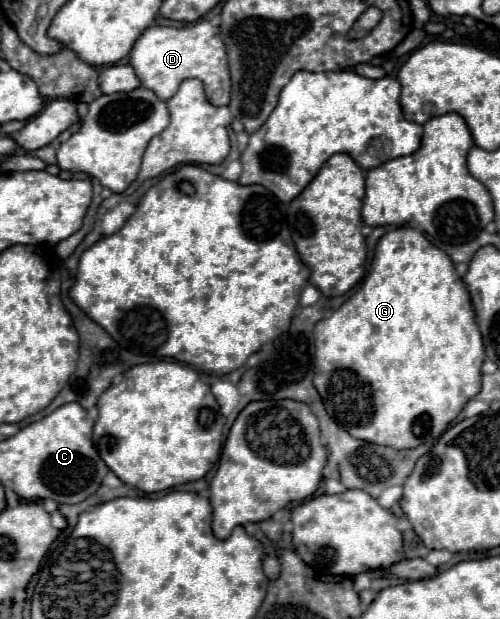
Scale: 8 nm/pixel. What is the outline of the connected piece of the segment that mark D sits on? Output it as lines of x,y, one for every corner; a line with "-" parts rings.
199,20
193,26
185,28
167,28
167,26
151,26
147,28
135,42
129,54
129,66
135,70
143,88
153,90
157,98
163,102
169,100
181,80
197,78
203,82
205,94
213,106
225,106
231,94
231,78
227,66
225,46
219,38
219,28
209,20

